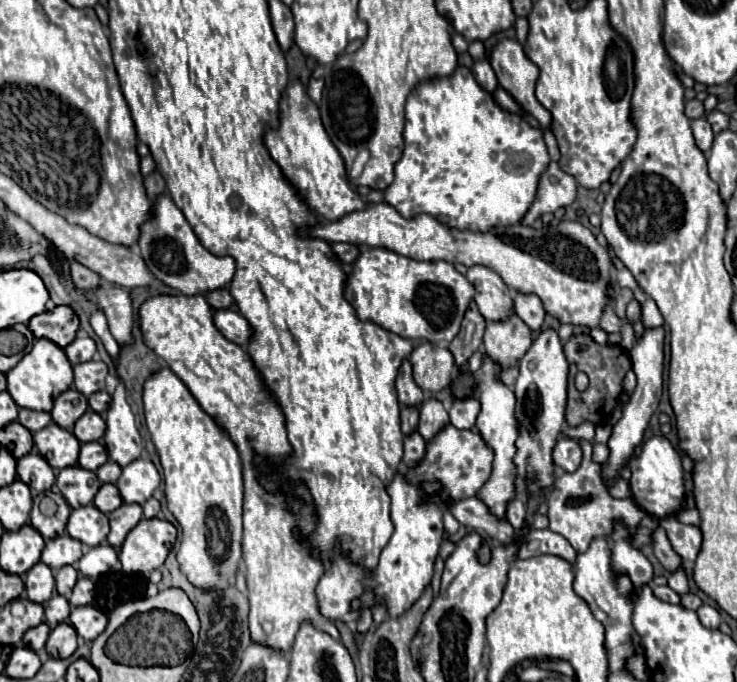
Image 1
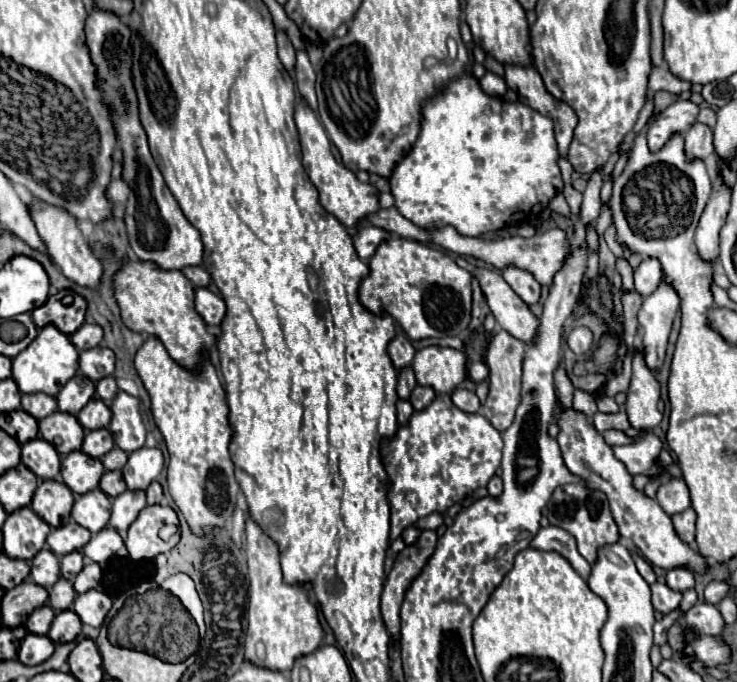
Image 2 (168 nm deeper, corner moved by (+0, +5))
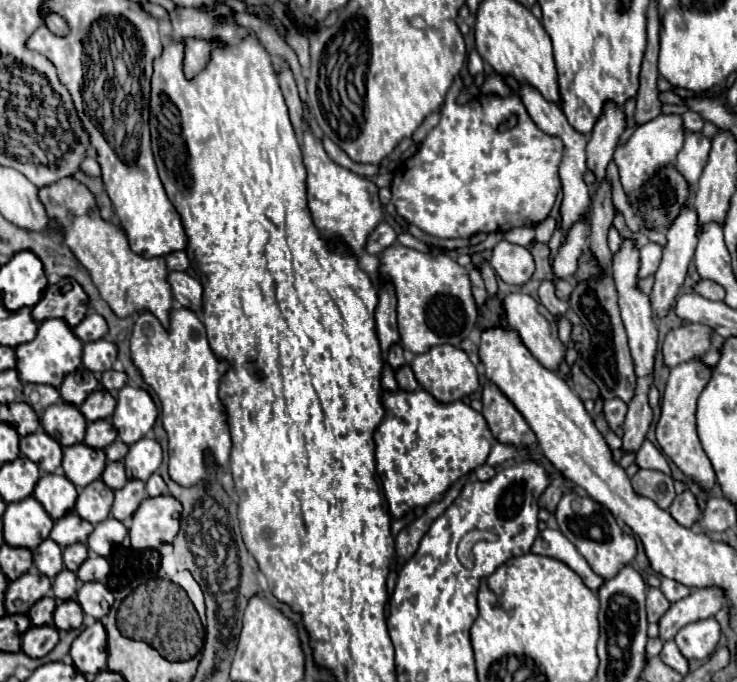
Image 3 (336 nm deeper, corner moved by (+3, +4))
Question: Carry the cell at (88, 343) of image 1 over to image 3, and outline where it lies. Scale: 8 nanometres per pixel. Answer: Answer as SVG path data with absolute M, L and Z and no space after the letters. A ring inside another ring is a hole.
M88 313L88 315L74 327L74 333L78 335L80 341L90 343L90 341L96 341L96 339L106 337L108 325L106 325L106 319L104 319L102 315L98 315L98 313Z

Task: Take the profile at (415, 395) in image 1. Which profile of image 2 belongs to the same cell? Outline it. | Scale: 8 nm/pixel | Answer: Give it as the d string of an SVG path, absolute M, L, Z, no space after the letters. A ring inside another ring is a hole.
M397 334L391 342L389 342L389 356L391 362L397 370L403 370L405 366L411 364L411 358L415 354L415 348L411 346L411 340L403 334Z

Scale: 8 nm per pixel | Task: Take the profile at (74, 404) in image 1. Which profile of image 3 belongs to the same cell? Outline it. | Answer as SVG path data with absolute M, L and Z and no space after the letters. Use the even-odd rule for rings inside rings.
M78 367L74 373L66 375L64 383L60 385L60 393L62 393L62 399L80 407L84 403L84 399L98 389L98 379L92 371L88 371L86 367Z

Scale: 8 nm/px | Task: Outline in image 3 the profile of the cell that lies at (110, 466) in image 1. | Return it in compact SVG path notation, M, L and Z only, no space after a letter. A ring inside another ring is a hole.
M116 439L114 443L110 443L110 445L106 447L106 457L108 457L108 461L122 461L122 459L126 457L126 453L128 453L128 445L122 443L120 439Z

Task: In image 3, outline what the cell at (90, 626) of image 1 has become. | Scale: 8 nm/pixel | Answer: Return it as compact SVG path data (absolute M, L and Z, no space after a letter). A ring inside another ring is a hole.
M84 583L80 589L78 589L78 595L76 595L76 601L82 605L82 611L96 617L96 619L102 619L104 615L108 615L112 603L114 603L114 595L102 585L102 583Z

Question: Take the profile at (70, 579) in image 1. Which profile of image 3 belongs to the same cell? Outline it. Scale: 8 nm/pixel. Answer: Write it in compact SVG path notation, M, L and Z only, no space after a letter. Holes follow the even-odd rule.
M74 543L74 545L68 545L64 549L64 565L66 569L70 571L78 571L78 567L82 565L82 561L88 557L88 547L84 543Z

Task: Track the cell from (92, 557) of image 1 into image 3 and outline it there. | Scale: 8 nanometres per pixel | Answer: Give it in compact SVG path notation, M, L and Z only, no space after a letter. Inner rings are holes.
M108 517L104 523L98 523L98 527L92 531L92 535L88 537L88 549L94 551L96 555L108 557L108 553L112 551L114 545L120 545L124 541L124 537L128 537L128 529L122 521Z

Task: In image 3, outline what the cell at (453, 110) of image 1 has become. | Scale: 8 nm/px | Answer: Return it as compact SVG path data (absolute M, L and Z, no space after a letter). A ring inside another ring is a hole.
M460 77L454 79L448 89L446 103L442 107L440 123L426 135L418 153L404 161L394 171L392 181L392 203L396 205L398 215L420 227L424 233L438 239L456 239L456 237L472 237L476 233L492 233L492 231L508 231L518 225L536 225L544 221L560 191L558 165L562 159L564 145L558 137L546 135L532 123L526 113L524 103L520 103L518 95L498 97L498 95L478 95L468 103L460 105L456 99L462 91ZM516 113L518 123L506 131L498 131L498 125L506 123L508 117Z

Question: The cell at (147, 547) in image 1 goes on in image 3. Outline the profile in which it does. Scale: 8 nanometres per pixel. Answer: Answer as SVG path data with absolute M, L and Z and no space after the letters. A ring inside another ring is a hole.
M172 495L146 497L132 517L132 547L148 549L172 541L180 527L180 513L182 505Z

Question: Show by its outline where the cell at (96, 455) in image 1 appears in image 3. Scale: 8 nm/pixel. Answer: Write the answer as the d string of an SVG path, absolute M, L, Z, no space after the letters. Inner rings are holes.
M100 419L100 423L88 423L84 443L86 443L88 447L94 447L94 449L104 449L104 447L108 447L116 437L118 437L118 435L116 435L116 429L112 427L112 423L106 421L106 419Z

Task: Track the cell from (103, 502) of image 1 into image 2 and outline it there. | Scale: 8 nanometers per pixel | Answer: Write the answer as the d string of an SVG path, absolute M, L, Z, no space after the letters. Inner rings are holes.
M105 472L103 478L101 478L101 482L99 482L99 488L101 488L109 498L115 498L115 496L119 496L121 492L127 490L121 472Z

